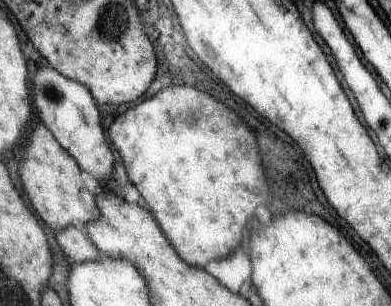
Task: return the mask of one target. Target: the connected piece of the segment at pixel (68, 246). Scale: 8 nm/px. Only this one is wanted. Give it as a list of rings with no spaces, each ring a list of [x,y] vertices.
[[[75,226],[65,227],[55,231],[57,245],[64,252],[64,258],[72,265],[83,261],[94,261],[101,258],[100,250],[91,242],[88,234]]]

